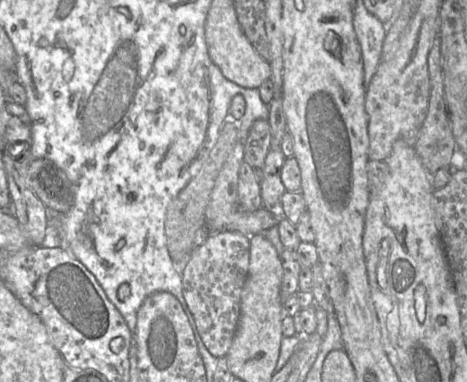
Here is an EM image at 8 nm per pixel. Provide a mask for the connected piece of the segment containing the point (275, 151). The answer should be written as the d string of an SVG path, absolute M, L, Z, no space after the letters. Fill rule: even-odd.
M271 146L262 166L260 179L264 207L279 207L280 199L287 191L281 181L281 169L285 159L280 147Z

